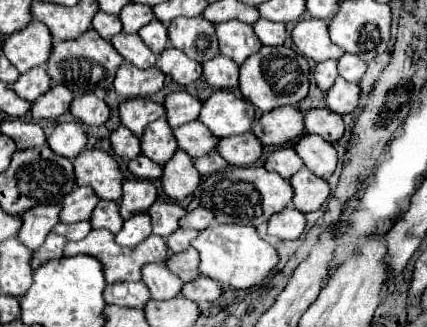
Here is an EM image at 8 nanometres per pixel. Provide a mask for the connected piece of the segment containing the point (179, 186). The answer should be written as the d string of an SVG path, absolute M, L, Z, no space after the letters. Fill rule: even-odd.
M177 150L175 156L167 164L163 164L161 184L165 196L177 202L187 198L199 186L199 172L183 150Z

